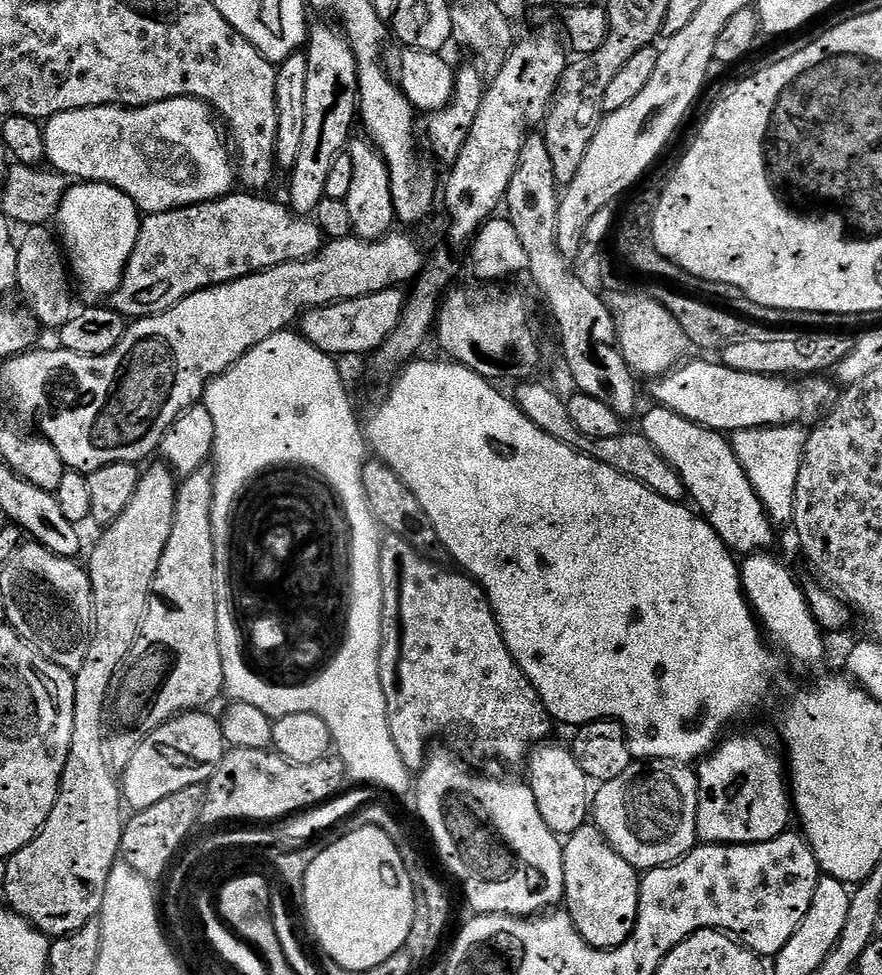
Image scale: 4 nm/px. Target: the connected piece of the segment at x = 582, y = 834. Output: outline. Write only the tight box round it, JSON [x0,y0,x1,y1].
[563,826,640,948]

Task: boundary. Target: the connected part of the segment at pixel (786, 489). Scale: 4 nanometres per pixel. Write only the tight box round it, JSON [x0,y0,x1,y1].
[730,426,806,525]

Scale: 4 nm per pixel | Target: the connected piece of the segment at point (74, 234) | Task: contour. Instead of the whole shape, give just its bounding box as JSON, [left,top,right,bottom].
[58,182,142,302]

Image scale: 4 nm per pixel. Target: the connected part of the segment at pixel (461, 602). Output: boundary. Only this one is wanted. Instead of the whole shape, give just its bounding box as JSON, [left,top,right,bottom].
[388,550,554,770]

